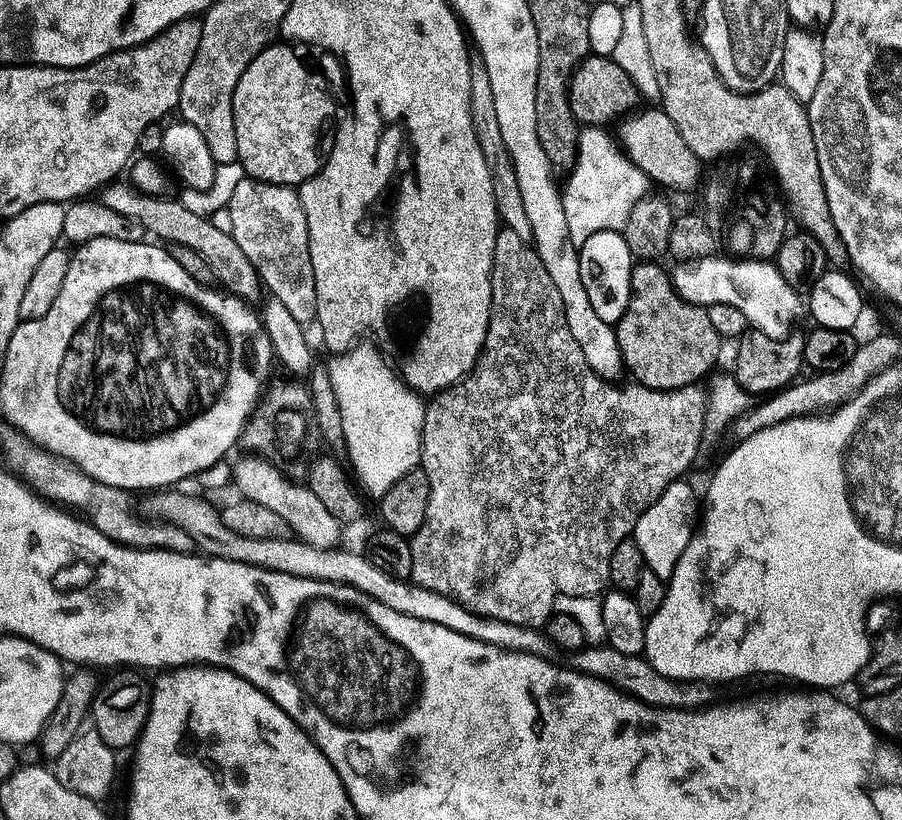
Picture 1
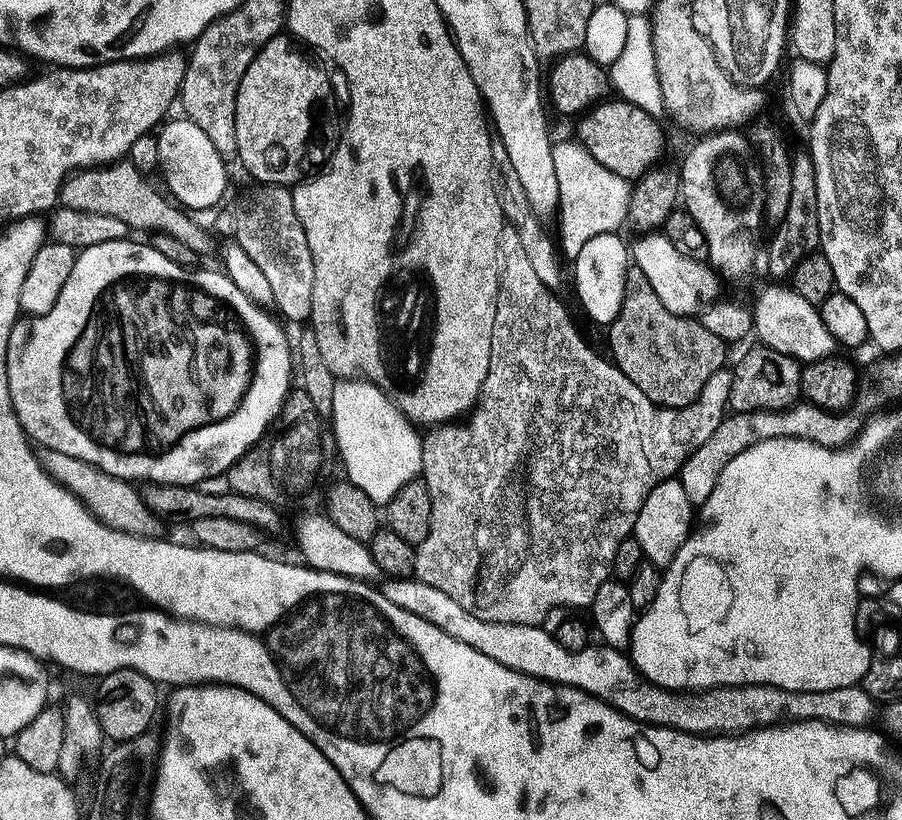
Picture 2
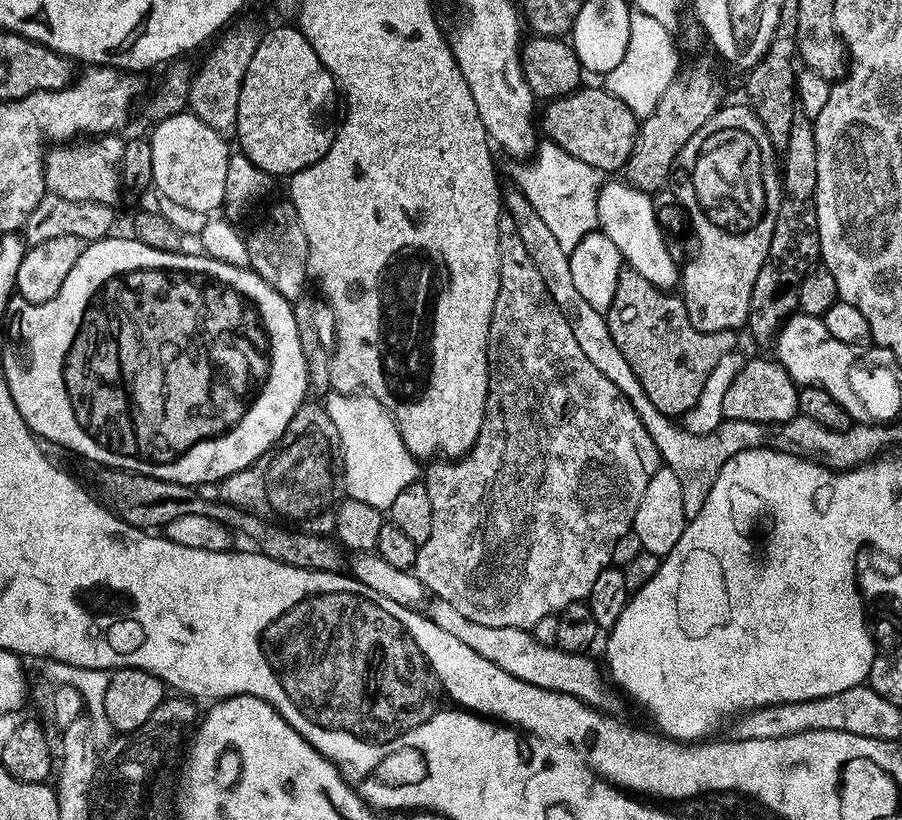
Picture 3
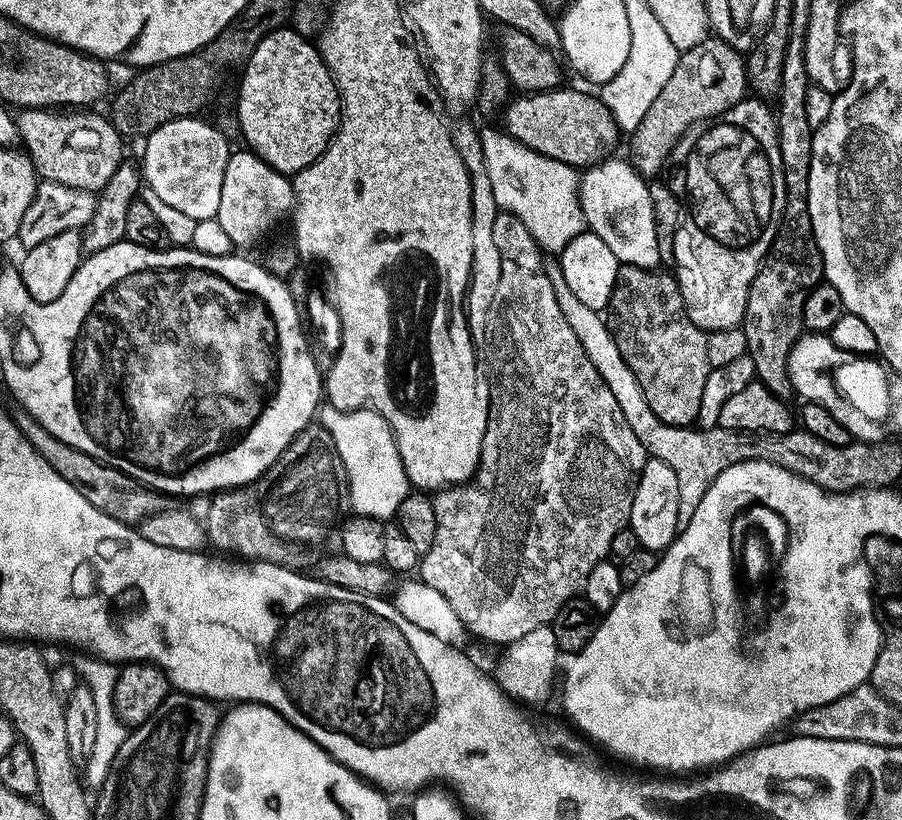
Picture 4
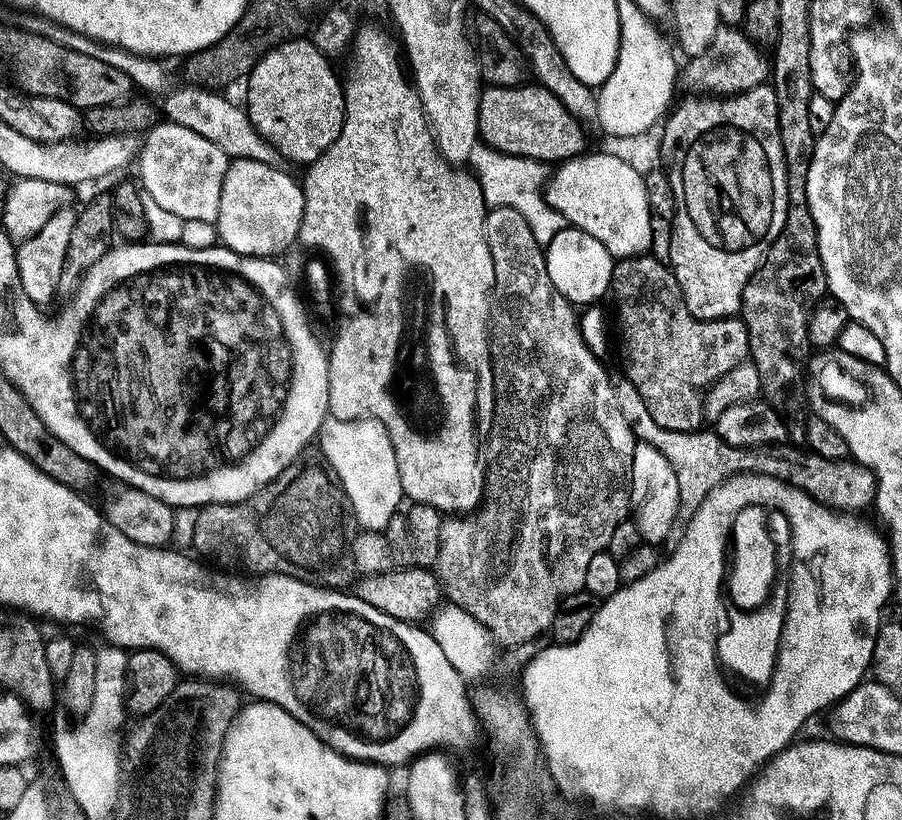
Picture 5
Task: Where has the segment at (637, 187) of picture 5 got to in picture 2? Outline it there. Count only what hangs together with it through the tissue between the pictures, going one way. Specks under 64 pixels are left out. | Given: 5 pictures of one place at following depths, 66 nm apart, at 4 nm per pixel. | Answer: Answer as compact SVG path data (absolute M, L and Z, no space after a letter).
M647 233L638 239L640 240L636 244L633 243L630 250L633 263L649 279L666 310L672 314L692 318L701 311L703 301L710 304L719 299L719 275L707 263L704 265L696 261L699 259L679 251L663 233Z

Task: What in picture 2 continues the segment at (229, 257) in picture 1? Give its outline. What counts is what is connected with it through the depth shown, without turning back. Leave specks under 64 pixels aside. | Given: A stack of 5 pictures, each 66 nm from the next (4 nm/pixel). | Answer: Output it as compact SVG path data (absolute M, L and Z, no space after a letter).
M128 158L102 168L85 168L72 173L64 181L64 185L60 187L60 204L82 214L118 218L137 233L140 231L170 235L190 246L190 249L198 252L201 257L210 255L212 240L208 237L207 230L196 221L199 219L173 203L163 191L160 193L154 185L148 184L148 180L149 177L138 171Z

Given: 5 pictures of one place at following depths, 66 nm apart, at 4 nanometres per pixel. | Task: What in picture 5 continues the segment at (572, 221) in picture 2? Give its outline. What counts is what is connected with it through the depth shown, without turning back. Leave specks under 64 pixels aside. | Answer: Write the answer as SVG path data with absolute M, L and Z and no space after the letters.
M479 142L469 160L471 169L483 186L484 199L491 207L514 209L518 214L530 223L530 228L534 231L535 240L541 247L546 248L552 244L568 226L567 220L561 213L556 211L547 200L542 196L546 190L546 168L540 161L524 159L521 156L504 155L501 152L494 151L483 142Z

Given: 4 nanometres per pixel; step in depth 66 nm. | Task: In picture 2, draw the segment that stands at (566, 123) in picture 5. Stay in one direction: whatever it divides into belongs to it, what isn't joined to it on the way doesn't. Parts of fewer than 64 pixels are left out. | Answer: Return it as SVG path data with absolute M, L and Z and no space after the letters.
M609 98L596 105L595 108L579 117L580 135L578 140L602 166L620 175L622 179L635 182L652 171L661 163L660 155L664 152L664 132L660 129L661 121L657 117L646 114L646 110L638 110L638 106L627 104L619 98Z

